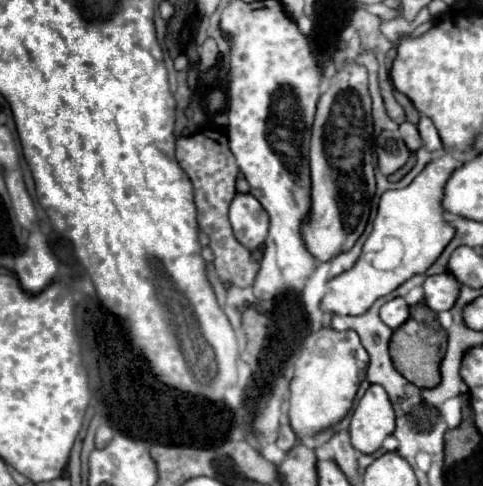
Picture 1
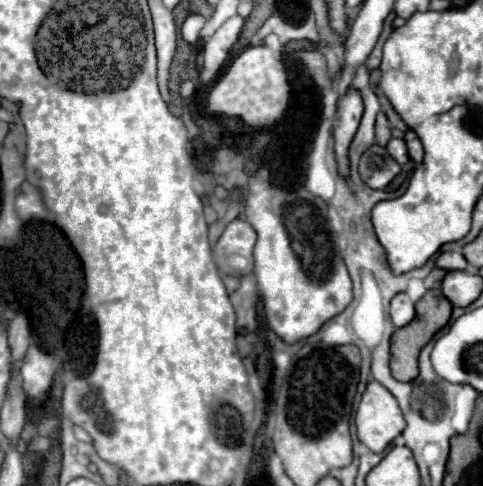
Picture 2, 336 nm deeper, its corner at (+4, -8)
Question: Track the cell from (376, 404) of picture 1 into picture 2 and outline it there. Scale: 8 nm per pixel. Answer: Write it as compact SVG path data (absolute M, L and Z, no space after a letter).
M369 382L355 414L359 440L375 454L381 454L397 434L405 428L401 408L387 388L379 382Z

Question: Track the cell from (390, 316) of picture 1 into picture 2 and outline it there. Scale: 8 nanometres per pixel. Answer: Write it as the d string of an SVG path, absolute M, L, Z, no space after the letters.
M397 294L391 300L391 320L397 328L409 324L415 318L415 306L407 294Z

